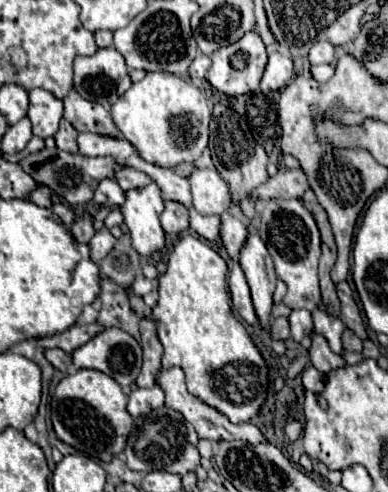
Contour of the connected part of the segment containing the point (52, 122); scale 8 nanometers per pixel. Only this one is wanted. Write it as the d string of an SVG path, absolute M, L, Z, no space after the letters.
M33 88L29 92L29 110L27 116L33 124L33 134L39 138L47 138L55 134L59 128L59 120L63 116L63 102L55 100L51 92L43 88Z

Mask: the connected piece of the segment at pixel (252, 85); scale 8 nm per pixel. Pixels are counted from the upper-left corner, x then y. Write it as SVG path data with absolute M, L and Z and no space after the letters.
M247 32L241 40L213 52L211 60L213 64L207 74L207 80L211 82L211 86L215 86L219 92L227 96L241 96L241 94L249 94L259 88L259 82L261 82L261 76L267 64L267 52L265 52L265 44L259 38L259 34Z

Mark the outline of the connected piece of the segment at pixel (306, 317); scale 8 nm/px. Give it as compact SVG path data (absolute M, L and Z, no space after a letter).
M293 310L289 316L289 324L291 324L291 338L295 342L301 342L303 336L313 332L313 318L311 312L307 310Z

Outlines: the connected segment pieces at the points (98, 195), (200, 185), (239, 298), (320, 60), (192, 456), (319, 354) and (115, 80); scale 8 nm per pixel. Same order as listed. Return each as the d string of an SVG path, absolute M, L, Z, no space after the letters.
M103 180L103 184L99 184L99 188L95 190L93 200L105 206L121 206L125 202L125 192L115 180Z
M197 168L189 176L193 206L203 216L213 216L229 210L229 186L219 178L215 168Z
M235 262L231 266L231 272L229 272L229 292L231 292L231 300L233 300L233 306L235 310L239 312L239 316L249 322L249 324L257 324L257 314L253 310L253 304L251 304L251 294L249 294L249 286L247 286L247 280L245 280L245 274L241 270L241 266Z
M319 42L319 44L313 44L313 48L309 50L309 62L311 64L331 64L335 62L335 50L331 44L327 42Z
M161 406L135 420L135 426L125 446L125 462L131 470L139 470L139 472L165 470L165 472L183 476L183 474L195 472L195 468L201 464L197 442L199 442L199 436L195 428L181 416L181 412Z
M313 334L313 344L309 348L309 360L323 374L331 372L331 368L339 368L339 364L345 364L345 360L339 354L333 354L329 350L325 338L319 334Z
M99 48L95 56L75 60L75 90L91 102L111 108L123 92L129 90L131 80L123 56L113 48Z

